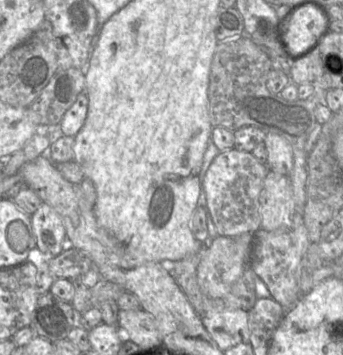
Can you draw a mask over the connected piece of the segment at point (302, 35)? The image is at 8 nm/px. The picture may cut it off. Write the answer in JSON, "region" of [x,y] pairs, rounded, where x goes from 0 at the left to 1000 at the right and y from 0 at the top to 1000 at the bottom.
{"region":[[[895,14],[843,48],[837,85],[816,107],[828,141],[845,152],[892,138],[910,141],[945,79],[948,56],[939,37],[924,23]]]}

